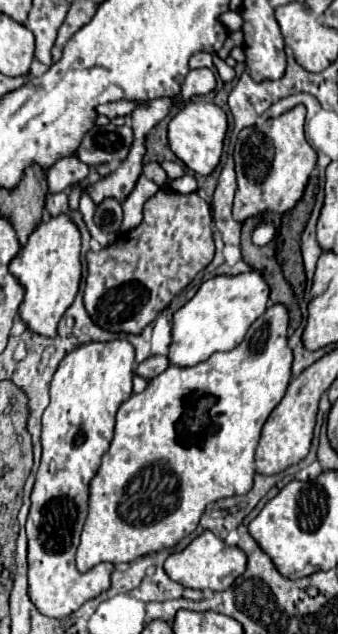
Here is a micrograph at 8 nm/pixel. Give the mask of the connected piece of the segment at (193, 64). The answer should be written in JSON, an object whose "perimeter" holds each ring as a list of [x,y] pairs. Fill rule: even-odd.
{"perimeter":[[[199,52],[191,58],[189,68],[213,68],[213,56],[209,52]]]}

